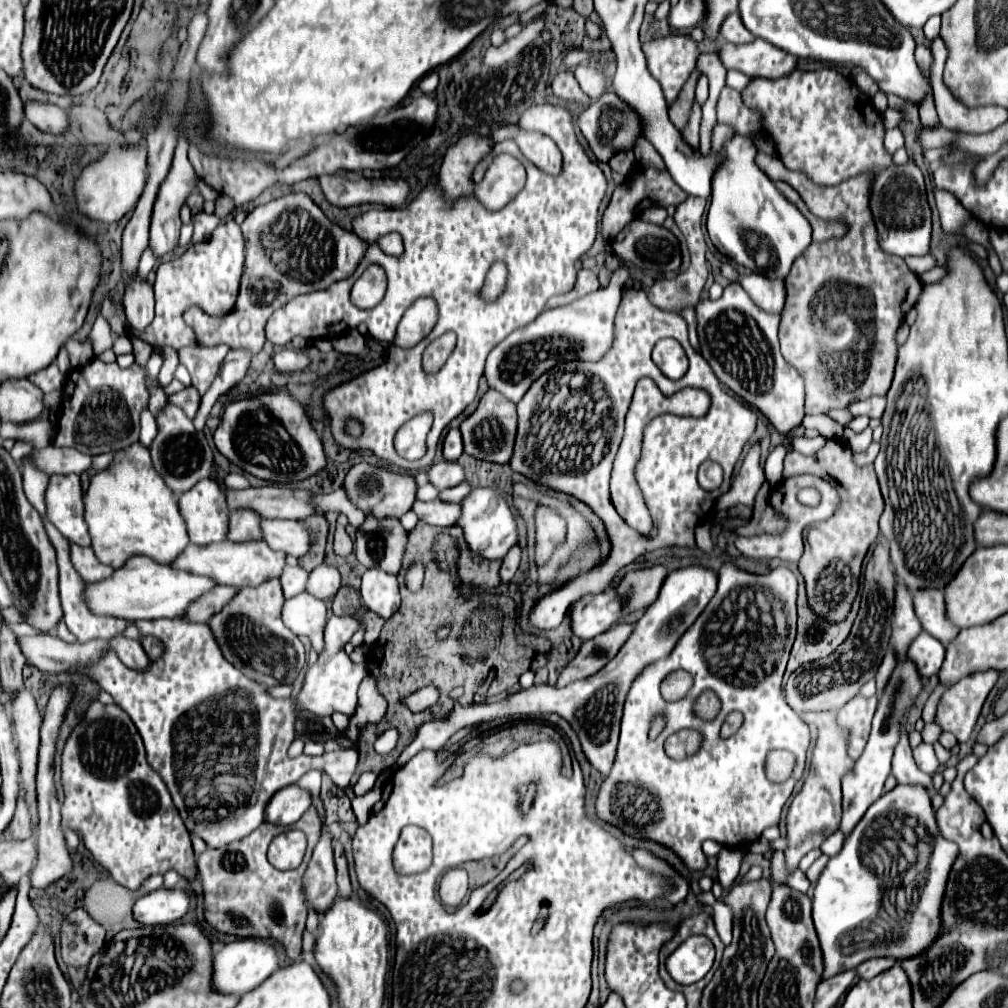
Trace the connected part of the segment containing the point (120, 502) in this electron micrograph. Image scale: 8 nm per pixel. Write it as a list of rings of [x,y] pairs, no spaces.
[[[136,441],[126,449],[116,451],[114,461],[104,471],[98,471],[94,477],[90,477],[90,487],[84,493],[84,509],[86,509],[84,517],[86,517],[88,533],[92,539],[92,551],[100,563],[110,565],[112,569],[122,567],[126,559],[132,555],[146,555],[154,561],[170,563],[190,543],[186,523],[178,511],[178,501],[174,493],[166,487],[162,477],[154,471],[150,455],[140,441]]]

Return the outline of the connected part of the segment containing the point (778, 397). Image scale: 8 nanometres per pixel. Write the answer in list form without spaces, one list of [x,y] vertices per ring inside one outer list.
[[[734,283],[724,289],[724,295],[716,301],[704,299],[696,305],[698,319],[698,339],[700,339],[700,355],[708,361],[714,375],[720,383],[724,383],[730,391],[742,397],[746,403],[758,407],[758,411],[774,425],[780,435],[788,435],[796,429],[804,419],[804,379],[790,367],[778,347],[778,323],[780,315],[770,315],[754,305],[742,285]]]

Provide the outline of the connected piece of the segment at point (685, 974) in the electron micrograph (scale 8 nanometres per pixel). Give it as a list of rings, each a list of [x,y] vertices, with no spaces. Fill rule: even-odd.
[[[690,937],[666,960],[671,977],[680,985],[692,985],[700,981],[714,963],[714,945],[708,937]]]

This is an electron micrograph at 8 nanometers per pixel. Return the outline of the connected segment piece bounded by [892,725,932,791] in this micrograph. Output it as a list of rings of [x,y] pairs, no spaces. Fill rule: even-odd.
[[[902,725],[902,737],[894,749],[892,759],[892,775],[898,779],[898,783],[920,783],[926,789],[932,791],[932,777],[922,773],[912,757],[912,749],[908,745],[908,731],[906,725]]]

